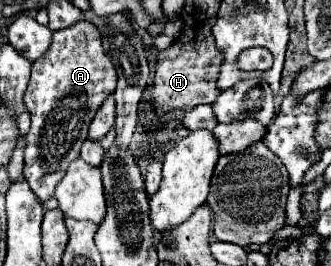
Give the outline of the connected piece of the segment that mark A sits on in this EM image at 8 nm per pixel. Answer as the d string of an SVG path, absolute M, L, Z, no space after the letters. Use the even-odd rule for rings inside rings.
M77 21L67 29L53 31L53 41L41 61L33 63L31 81L25 91L25 107L31 113L31 129L27 133L25 169L33 193L45 203L57 181L79 157L79 149L87 139L87 129L101 103L115 91L117 73L107 57L99 27L91 21Z

